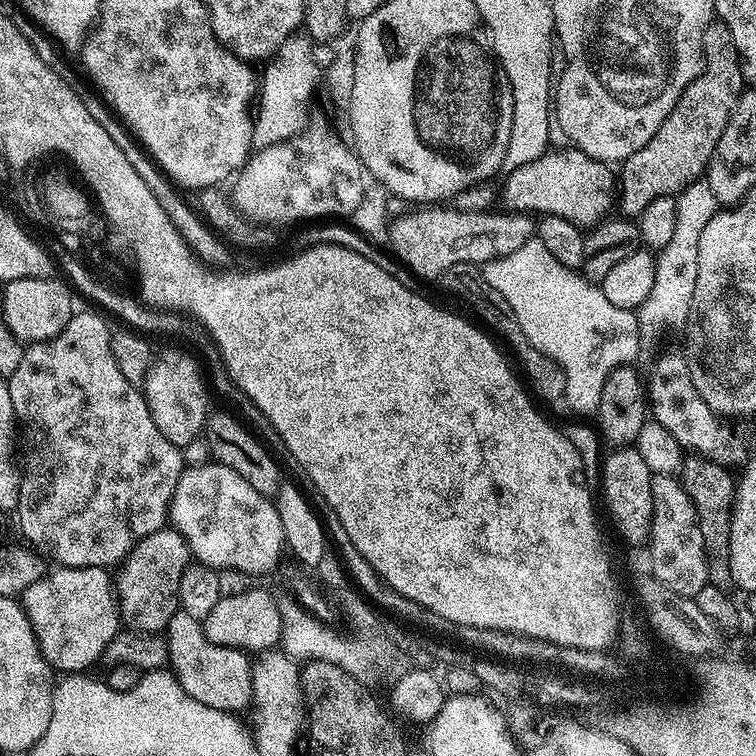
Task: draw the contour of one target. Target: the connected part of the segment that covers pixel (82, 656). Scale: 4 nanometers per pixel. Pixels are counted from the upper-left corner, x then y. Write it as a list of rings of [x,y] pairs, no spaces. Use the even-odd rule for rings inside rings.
[[[57,566],[24,592],[22,607],[37,646],[44,655],[44,661],[57,673],[83,673],[84,668],[107,653],[109,642],[115,640],[121,631],[114,580],[108,575],[102,568]]]

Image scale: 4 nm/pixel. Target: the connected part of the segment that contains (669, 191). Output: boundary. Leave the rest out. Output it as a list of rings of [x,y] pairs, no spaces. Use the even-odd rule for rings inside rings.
[[[713,18],[704,31],[702,46],[704,69],[700,71],[700,76],[694,78],[690,86],[686,86],[668,117],[658,126],[654,138],[650,138],[642,150],[623,161],[624,176],[628,179],[622,184],[625,217],[639,217],[650,202],[663,196],[676,196],[707,173],[708,164],[726,130],[728,119],[732,117],[732,111],[740,100],[740,93],[745,91],[740,55],[732,29],[720,19]]]

